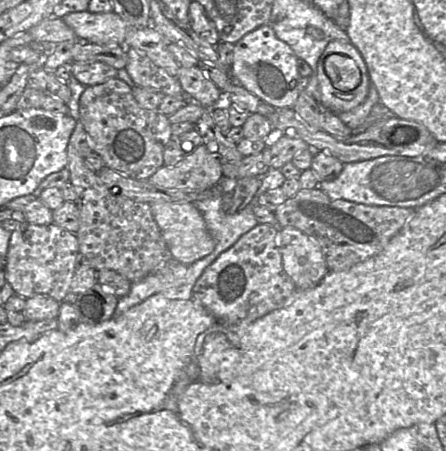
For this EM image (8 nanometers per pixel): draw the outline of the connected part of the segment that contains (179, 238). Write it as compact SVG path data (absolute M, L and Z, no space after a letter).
M153 202L151 210L162 237L173 258L183 264L192 264L209 255L215 247L215 241L210 235L205 220L193 202Z

